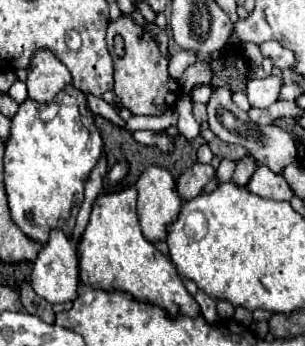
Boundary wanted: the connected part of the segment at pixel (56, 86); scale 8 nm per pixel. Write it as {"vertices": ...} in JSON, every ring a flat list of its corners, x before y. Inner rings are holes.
{"vertices":[[38,49,32,55,26,85,28,85,28,95,34,101,40,103,52,101,70,81,72,81,70,71,52,51]]}

